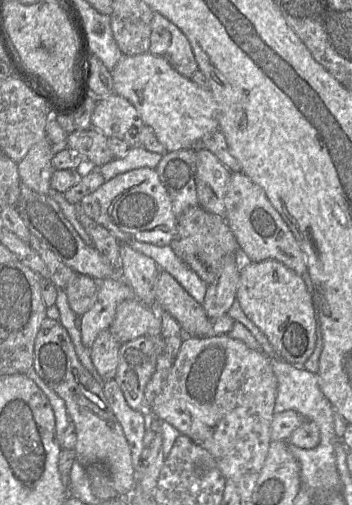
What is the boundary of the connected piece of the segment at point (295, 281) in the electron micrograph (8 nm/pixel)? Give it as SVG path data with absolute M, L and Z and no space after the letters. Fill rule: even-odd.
M274 259L251 262L240 272L236 298L245 315L265 334L276 356L303 366L315 348L317 316L302 277Z

